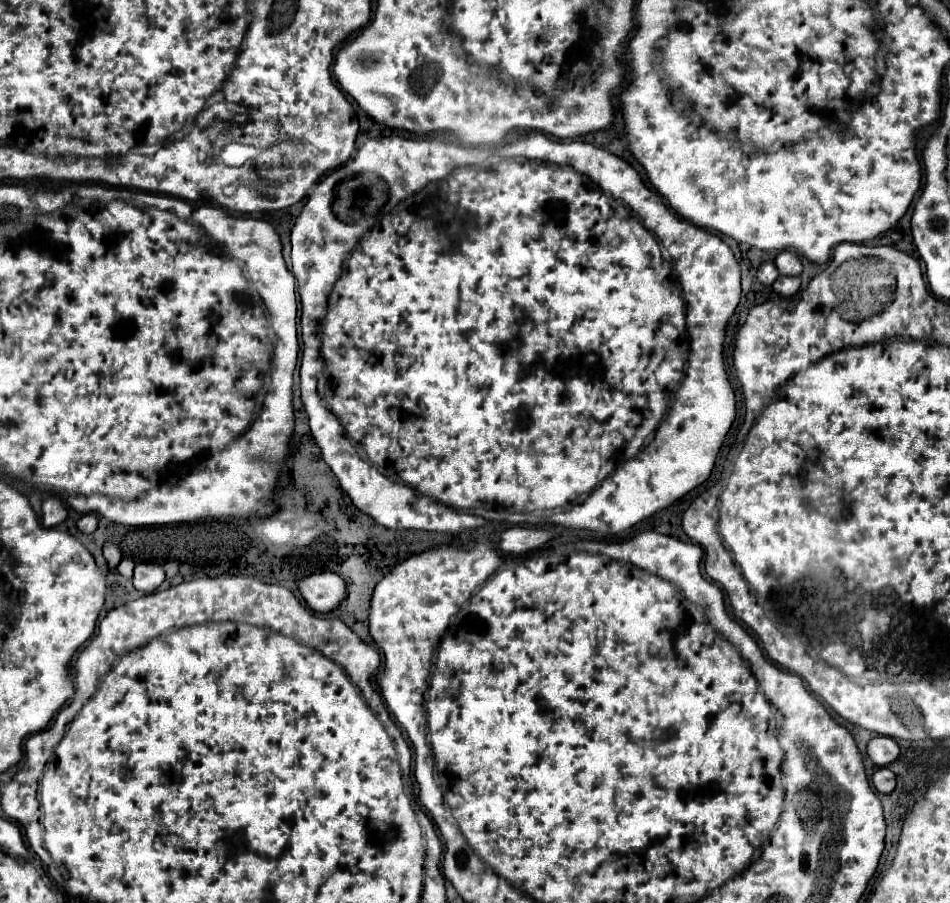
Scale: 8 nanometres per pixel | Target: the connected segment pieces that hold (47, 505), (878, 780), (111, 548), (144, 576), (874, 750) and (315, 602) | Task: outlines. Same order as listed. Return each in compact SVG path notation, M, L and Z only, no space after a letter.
M51 496L43 502L43 526L45 528L53 528L57 524L61 524L67 518L67 508L63 506L63 502L57 496Z
M877 768L871 782L873 782L875 790L881 794L891 794L895 790L895 774L889 768Z
M107 542L107 544L103 546L103 556L105 556L105 560L107 560L107 564L109 564L111 568L115 568L115 566L121 562L121 550L119 550L115 544L111 544L111 542Z
M137 564L133 574L133 586L145 594L159 588L159 584L165 580L165 572L159 564Z
M875 736L867 744L867 754L877 766L887 766L899 756L899 746L889 736Z
M333 572L313 574L299 582L299 590L307 604L321 614L335 610L347 598L347 586L341 576Z

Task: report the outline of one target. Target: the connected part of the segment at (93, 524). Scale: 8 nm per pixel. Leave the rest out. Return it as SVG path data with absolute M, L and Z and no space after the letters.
M85 514L85 516L81 516L79 522L77 522L77 528L79 528L79 532L83 532L83 534L95 532L95 530L97 530L97 516L95 516L95 514Z

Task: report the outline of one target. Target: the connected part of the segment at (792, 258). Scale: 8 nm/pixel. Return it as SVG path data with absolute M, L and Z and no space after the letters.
M779 252L775 258L775 266L781 276L799 276L801 274L801 262L793 252Z

